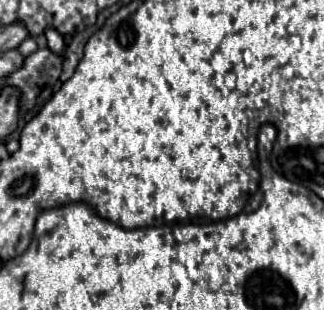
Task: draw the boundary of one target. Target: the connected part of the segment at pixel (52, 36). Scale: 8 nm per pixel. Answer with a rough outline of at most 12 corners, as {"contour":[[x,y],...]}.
{"contour":[[54,28],[44,35],[48,48],[57,55],[64,55],[64,37]]}

